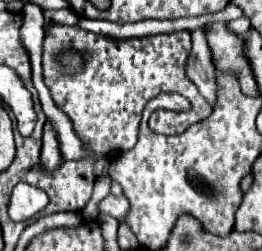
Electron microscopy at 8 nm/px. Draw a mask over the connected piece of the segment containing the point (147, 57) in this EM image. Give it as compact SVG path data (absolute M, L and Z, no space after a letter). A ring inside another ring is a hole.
M56 26L56 30L52 30L52 34L48 34L44 42L44 76L56 106L70 116L84 144L96 154L114 156L116 152L126 152L134 148L138 140L138 126L143 109L148 101L158 94L178 92L192 104L188 112L172 112L172 110L154 112L150 116L150 128L154 128L154 132L158 134L166 136L182 134L192 124L212 114L212 106L208 104L208 100L198 94L196 86L192 86L190 80L184 78L186 76L184 66L190 48L192 42L188 32L156 34L116 42L82 28ZM70 50L84 56L82 70L74 74L70 74L58 60L60 54Z

